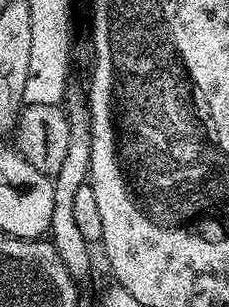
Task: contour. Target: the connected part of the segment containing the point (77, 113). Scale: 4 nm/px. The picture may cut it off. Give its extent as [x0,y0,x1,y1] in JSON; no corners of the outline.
[49,98,92,281]

